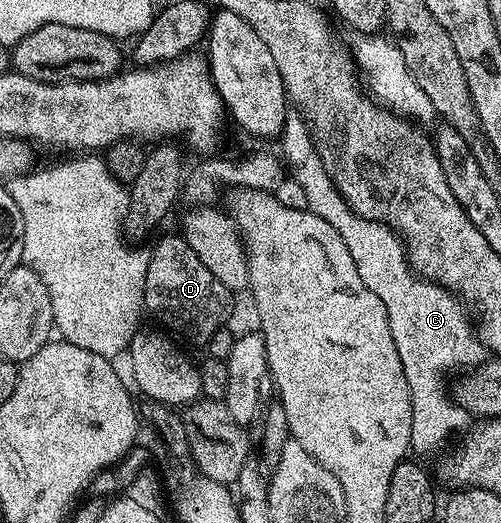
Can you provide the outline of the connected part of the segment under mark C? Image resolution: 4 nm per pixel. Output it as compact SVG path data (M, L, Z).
M286 119L279 143L282 152L280 155L292 179L303 186L303 194L307 196L309 203L308 211L323 218L323 222L331 222L331 226L335 226L339 238L347 242L351 258L355 258L355 270L359 270L363 286L367 286L371 294L377 295L379 302L383 302L387 310L391 338L395 338L395 350L399 350L399 362L403 362L403 374L411 390L413 413L410 449L414 453L439 451L456 432L464 433L470 427L471 419L470 413L457 403L450 389L449 392L445 389L445 375L456 368L472 369L483 360L483 345L466 309L441 284L418 277L409 266L401 237L392 228L357 216L349 209L327 174L321 156L317 153L317 145L313 142L313 135L304 120Z

